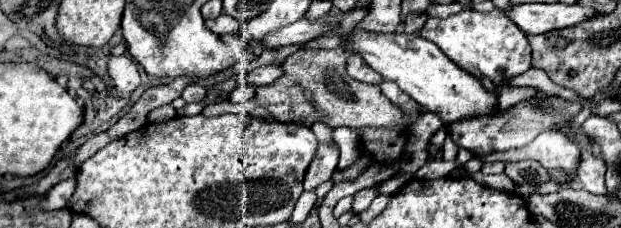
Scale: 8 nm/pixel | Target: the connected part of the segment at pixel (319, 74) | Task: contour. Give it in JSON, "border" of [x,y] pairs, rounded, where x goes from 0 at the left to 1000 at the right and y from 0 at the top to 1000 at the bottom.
{"border":[[[554,206],[541,215],[483,215],[470,232],[457,268],[457,329],[444,346],[444,364],[411,386],[411,430],[393,461],[361,452],[329,469],[325,504],[345,513],[361,496],[403,496],[409,461],[428,469],[448,531],[461,539],[486,539],[502,557],[502,539],[519,531],[528,557],[564,557],[564,566],[589,566],[589,557],[631,557],[638,575],[654,575],[660,539],[654,539],[654,504],[647,469],[638,469],[609,373],[580,364],[560,338],[557,320],[557,232]]]}

